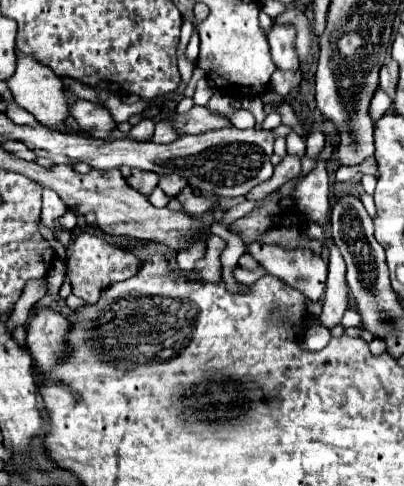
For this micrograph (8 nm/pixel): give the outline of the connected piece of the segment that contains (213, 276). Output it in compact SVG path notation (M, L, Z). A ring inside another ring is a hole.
M208 233L206 239L208 247L206 247L205 255L195 265L195 271L198 273L199 281L216 283L222 280L222 266L220 263L220 253L226 247L226 241L218 235Z

